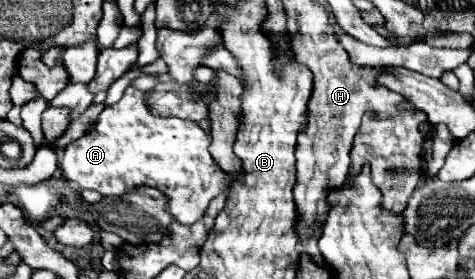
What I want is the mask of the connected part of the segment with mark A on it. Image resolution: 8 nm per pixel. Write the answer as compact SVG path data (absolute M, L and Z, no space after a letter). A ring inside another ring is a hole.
M128 87L124 97L108 105L98 123L82 139L68 143L60 167L62 177L78 189L94 189L100 195L124 195L138 185L154 187L168 197L166 211L180 223L196 223L208 203L226 191L226 173L218 169L210 151L210 135L194 121L156 117L144 105L144 93Z

